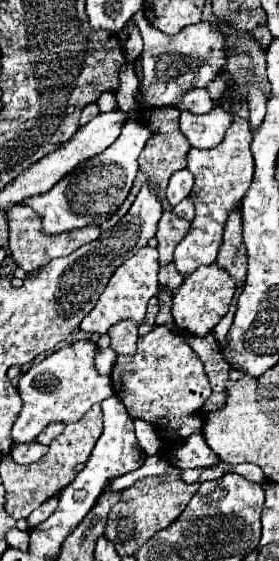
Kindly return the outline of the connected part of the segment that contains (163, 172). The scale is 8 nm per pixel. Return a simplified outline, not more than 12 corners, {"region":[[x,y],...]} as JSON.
{"region":[[174,106],[140,108],[154,134],[140,170],[156,190],[186,166],[190,150]]}

